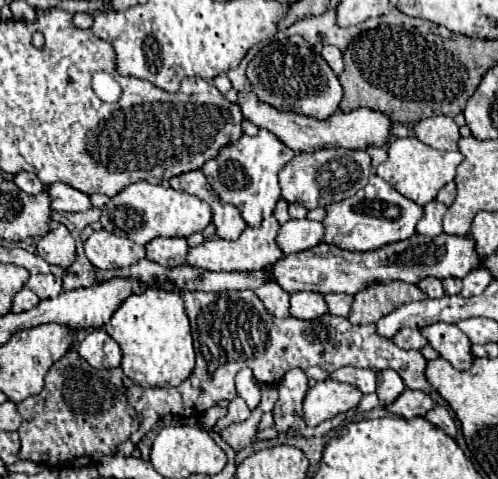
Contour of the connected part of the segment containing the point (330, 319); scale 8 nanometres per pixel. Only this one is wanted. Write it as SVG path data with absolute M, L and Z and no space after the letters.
M252 289L224 293L184 291L182 299L192 325L196 367L178 387L146 389L142 385L134 385L126 391L130 405L142 413L140 429L130 437L132 443L140 443L156 421L168 413L180 417L202 417L204 411L214 407L220 399L232 401L236 397L234 377L244 363L254 371L256 381L264 385L280 383L284 373L292 367L306 371L316 365L330 375L340 367L352 365L370 367L374 371L394 369L404 379L408 389L432 393L432 385L424 373L426 359L422 353L396 347L392 339L380 337L374 325L352 325L348 319L336 315L324 315L314 321L302 321L296 317L278 319L266 311Z

